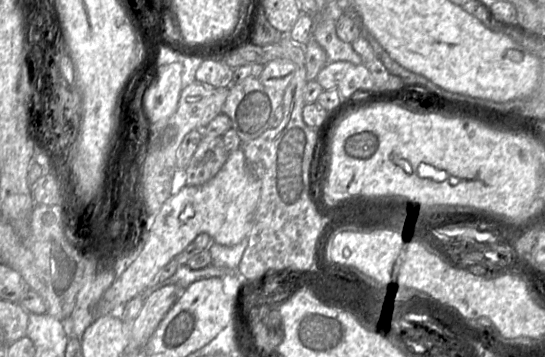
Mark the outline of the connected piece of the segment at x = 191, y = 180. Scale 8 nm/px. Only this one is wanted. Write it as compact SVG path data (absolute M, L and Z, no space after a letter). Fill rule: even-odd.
M203 136L185 169L177 169L172 181L171 195L177 194L184 186L200 186L213 178L227 160L222 136Z

